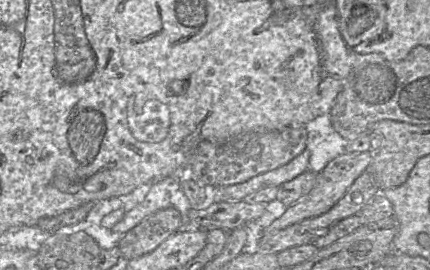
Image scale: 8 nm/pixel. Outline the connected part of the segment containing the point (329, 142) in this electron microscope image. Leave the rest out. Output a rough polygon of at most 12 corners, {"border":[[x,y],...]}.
{"border":[[330,113],[304,127],[308,171],[319,173],[346,152],[348,139],[334,130]]}

